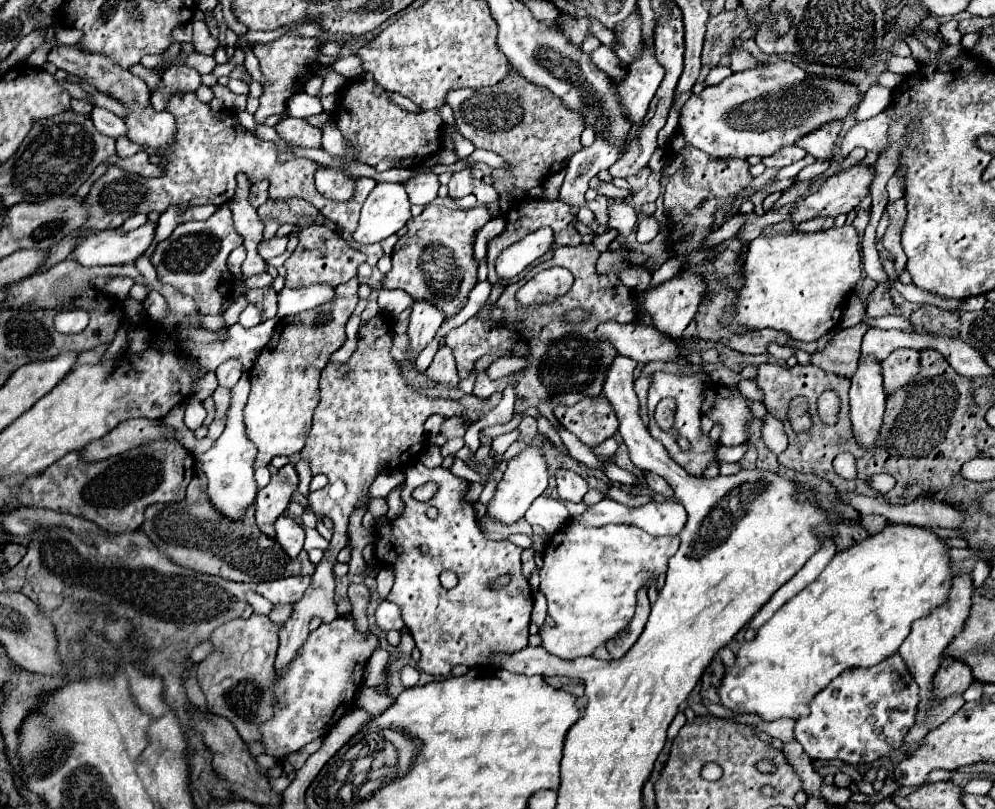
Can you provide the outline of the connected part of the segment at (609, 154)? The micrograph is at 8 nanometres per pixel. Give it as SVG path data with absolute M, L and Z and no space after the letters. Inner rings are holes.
M596 139L592 147L582 149L568 161L566 179L560 189L560 197L564 199L564 203L580 207L578 211L580 223L588 227L596 223L596 215L586 207L586 199L584 199L586 187L592 177L596 177L602 169L612 167L618 161L618 157L620 157L618 149L614 149L604 139Z

